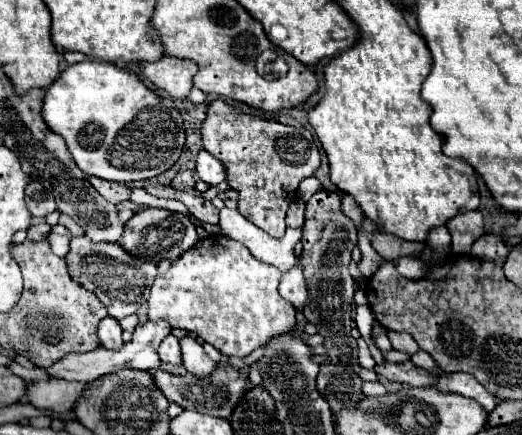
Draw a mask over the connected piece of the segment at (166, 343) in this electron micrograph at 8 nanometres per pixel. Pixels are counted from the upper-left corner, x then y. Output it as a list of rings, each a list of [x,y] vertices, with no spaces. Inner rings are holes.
[[[166,336],[166,340],[162,340],[160,348],[158,348],[158,354],[160,354],[160,360],[162,362],[168,362],[172,366],[180,366],[180,344],[178,344],[178,338],[176,336]]]

